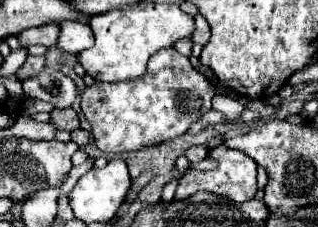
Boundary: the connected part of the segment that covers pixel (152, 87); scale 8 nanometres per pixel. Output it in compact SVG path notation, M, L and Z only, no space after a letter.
M162 49L162 53L150 57L150 65L138 81L96 81L92 87L86 87L80 107L92 125L98 149L106 153L136 153L186 133L190 123L210 111L214 95L216 89L192 67L188 57L176 49Z

